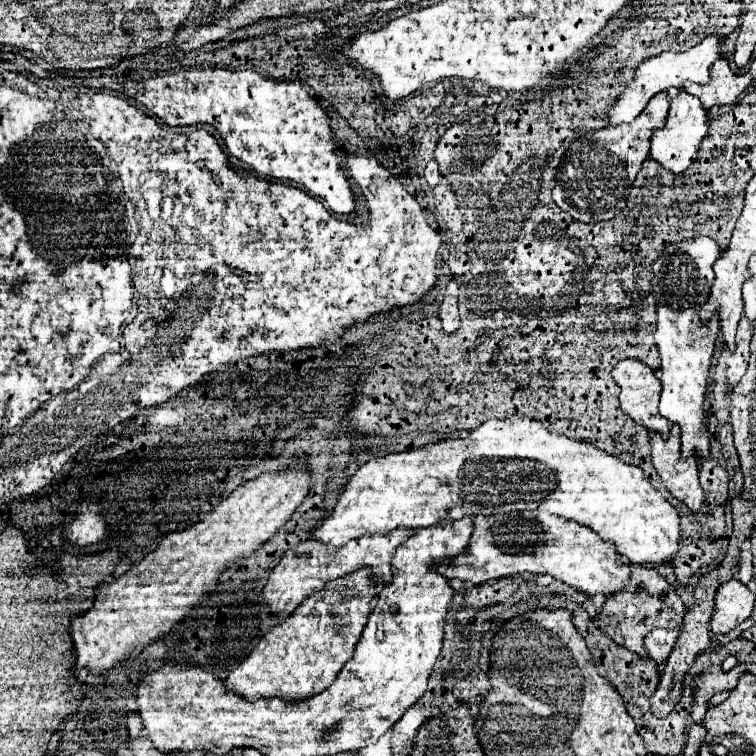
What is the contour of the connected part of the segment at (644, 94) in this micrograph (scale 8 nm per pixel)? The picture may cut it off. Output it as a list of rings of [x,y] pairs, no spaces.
[[[707,36],[701,44],[685,50],[685,52],[663,52],[659,56],[653,56],[645,62],[639,64],[633,82],[619,94],[617,102],[611,104],[605,110],[605,118],[611,124],[619,124],[619,122],[631,122],[633,118],[637,118],[641,114],[641,110],[647,106],[647,102],[657,94],[657,92],[665,92],[671,86],[681,86],[683,82],[691,80],[695,84],[707,84],[709,80],[709,68],[711,64],[721,58],[719,52],[719,38],[717,36]]]

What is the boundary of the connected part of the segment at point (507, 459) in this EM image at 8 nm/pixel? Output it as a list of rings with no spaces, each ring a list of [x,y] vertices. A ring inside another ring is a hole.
[[[513,414],[511,418],[505,418],[505,420],[487,420],[477,430],[471,430],[471,434],[467,438],[455,438],[455,440],[447,438],[447,440],[417,448],[417,450],[407,450],[407,452],[401,452],[401,454],[387,454],[387,456],[379,456],[379,458],[369,460],[347,482],[345,490],[339,496],[339,502],[337,502],[333,514],[327,520],[323,520],[317,530],[313,530],[313,540],[323,542],[323,544],[333,544],[333,546],[345,546],[349,540],[355,540],[355,538],[361,538],[361,536],[367,536],[367,534],[389,534],[395,528],[429,528],[429,526],[439,524],[441,520],[461,520],[463,516],[477,516],[477,514],[491,516],[491,514],[509,514],[509,512],[523,512],[523,510],[545,510],[549,514],[557,514],[557,516],[563,516],[567,520],[579,522],[579,524],[591,528],[593,532],[597,532],[601,536],[601,540],[607,540],[607,542],[611,540],[615,544],[615,550],[619,554],[627,556],[633,564],[647,564],[647,562],[651,562],[651,564],[667,564],[671,560],[671,556],[677,552],[677,544],[679,544],[679,532],[681,532],[679,514],[651,486],[651,482],[647,480],[647,476],[643,474],[641,468],[629,466],[621,458],[605,454],[605,452],[601,452],[599,448],[595,448],[595,446],[591,446],[587,442],[577,442],[577,440],[571,440],[567,436],[553,434],[545,426],[541,426],[541,422],[531,420],[531,418],[523,416],[523,414]]]

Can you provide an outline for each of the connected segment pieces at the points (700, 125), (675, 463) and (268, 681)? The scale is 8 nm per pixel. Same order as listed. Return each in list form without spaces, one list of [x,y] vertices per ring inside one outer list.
[[[681,90],[679,96],[671,100],[671,108],[669,108],[665,126],[661,130],[655,130],[651,136],[649,158],[659,162],[665,170],[669,170],[673,174],[683,174],[693,164],[693,160],[697,158],[699,144],[707,136],[707,130],[709,130],[707,110],[703,110],[699,98]]]
[[[675,424],[671,426],[669,438],[661,438],[661,434],[651,438],[653,466],[659,472],[665,488],[695,514],[705,502],[703,488],[699,484],[699,462],[695,458],[685,462],[679,460],[679,448],[679,426]]]
[[[367,568],[329,582],[323,590],[299,604],[293,616],[271,628],[259,640],[249,658],[227,676],[227,692],[251,702],[275,696],[285,702],[299,702],[323,692],[343,664],[351,660],[355,644],[367,624],[373,596],[375,586],[371,584]]]

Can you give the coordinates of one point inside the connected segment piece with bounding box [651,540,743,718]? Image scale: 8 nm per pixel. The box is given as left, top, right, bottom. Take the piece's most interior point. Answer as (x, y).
(695, 637)

